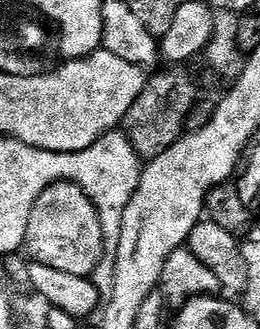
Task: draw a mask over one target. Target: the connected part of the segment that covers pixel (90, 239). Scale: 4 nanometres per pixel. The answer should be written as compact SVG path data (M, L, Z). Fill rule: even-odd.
M59 181L57 184L53 184L49 189L43 190L43 194L39 194L39 198L35 202L35 206L31 210L31 218L27 218L27 232L25 234L25 242L23 245L24 251L29 251L27 253L28 259L30 261L42 264L43 266L49 266L54 270L61 270L64 273L81 275L83 277L92 277L93 271L97 268L97 263L101 260L101 251L105 248L105 234L107 234L106 229L102 227L101 219L97 214L97 208L89 200L87 194L81 189L77 184L71 184L67 181Z

